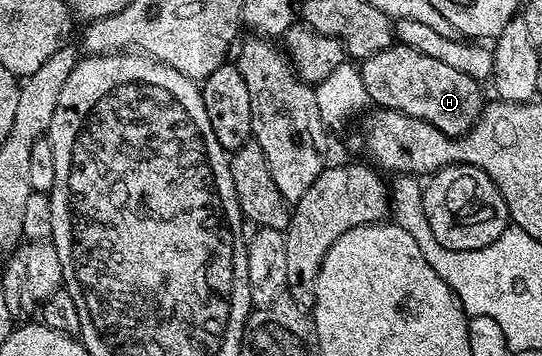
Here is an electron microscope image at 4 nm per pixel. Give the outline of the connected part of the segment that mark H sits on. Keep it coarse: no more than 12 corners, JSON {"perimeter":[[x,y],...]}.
{"perimeter":[[393,43],[358,65],[368,100],[467,133],[481,82]]}

